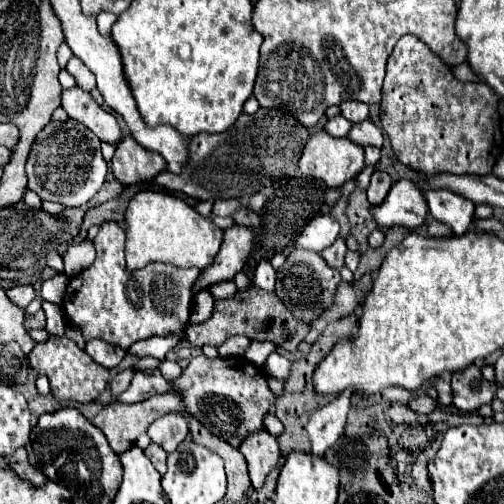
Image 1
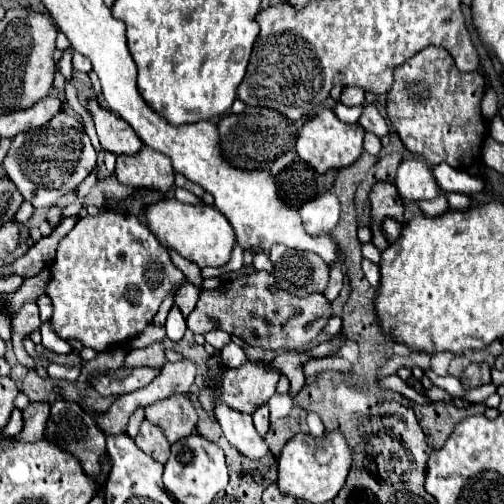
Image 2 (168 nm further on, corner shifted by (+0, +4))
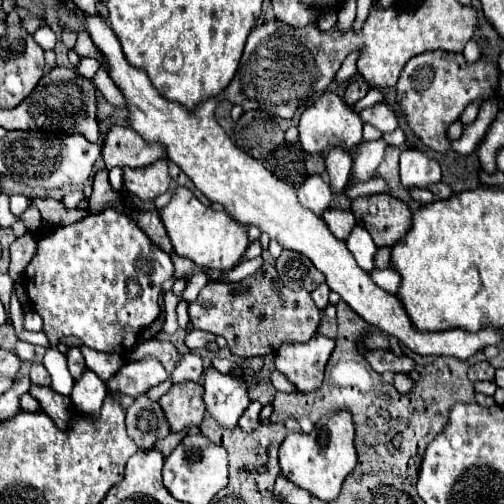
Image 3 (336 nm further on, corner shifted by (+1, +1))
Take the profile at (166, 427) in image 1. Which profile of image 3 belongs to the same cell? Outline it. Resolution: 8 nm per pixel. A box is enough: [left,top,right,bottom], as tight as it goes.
[158,383,204,433]

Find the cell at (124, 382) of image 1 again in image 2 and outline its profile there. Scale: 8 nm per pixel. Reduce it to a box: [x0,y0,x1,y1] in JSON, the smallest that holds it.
[125,342,167,368]

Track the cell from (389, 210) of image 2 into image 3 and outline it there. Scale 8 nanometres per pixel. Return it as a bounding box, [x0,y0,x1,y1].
[352,193,412,247]

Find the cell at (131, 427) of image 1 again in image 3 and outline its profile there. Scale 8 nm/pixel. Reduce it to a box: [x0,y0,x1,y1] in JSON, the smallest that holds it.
[170,353,202,383]

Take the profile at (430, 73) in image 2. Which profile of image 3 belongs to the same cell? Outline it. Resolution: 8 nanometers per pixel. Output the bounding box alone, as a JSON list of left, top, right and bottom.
[396,51,498,153]

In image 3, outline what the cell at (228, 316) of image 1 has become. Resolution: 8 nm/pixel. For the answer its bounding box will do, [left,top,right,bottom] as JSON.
[188,263,322,357]

